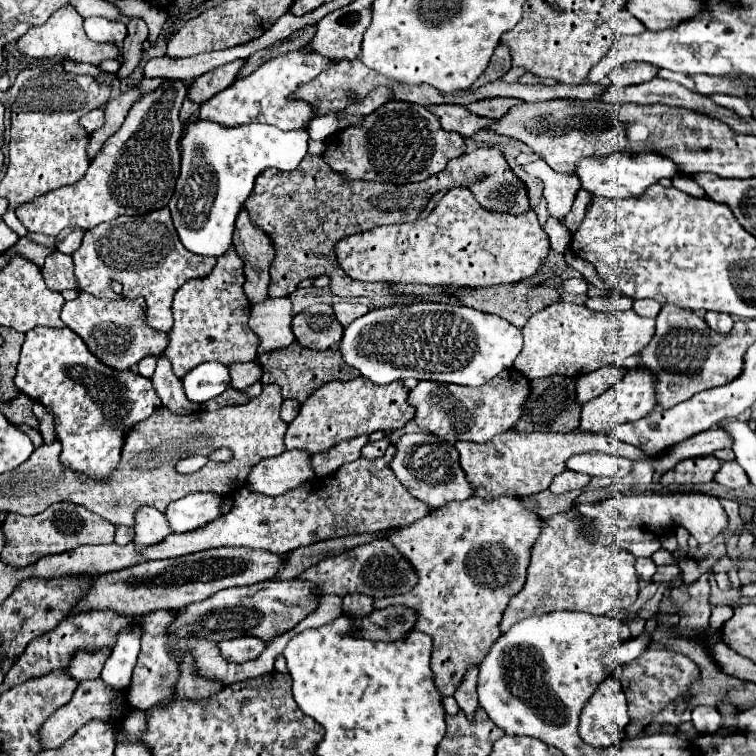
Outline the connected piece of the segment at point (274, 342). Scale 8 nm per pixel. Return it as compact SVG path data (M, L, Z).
M267 299L251 307L249 327L259 335L259 353L287 347L295 341L291 331L293 305L285 299Z

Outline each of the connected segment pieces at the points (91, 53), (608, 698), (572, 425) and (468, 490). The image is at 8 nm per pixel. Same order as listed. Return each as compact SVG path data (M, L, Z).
M65 5L61 9L57 9L49 21L45 25L33 27L29 29L19 41L17 41L17 49L29 57L29 59L41 59L41 57L59 57L59 59L71 59L77 63L91 63L97 65L105 59L115 59L119 55L117 45L111 43L93 43L85 31L83 31L83 17L75 11L75 7Z
M607 677L581 711L579 733L585 743L611 747L625 739L627 727L625 693L615 677Z
M545 377L545 379L533 379L529 383L529 399L523 407L523 415L513 427L517 433L533 433L533 431L543 431L543 433L569 433L579 427L579 413L581 405L575 399L575 379L569 377Z
M427 433L403 435L395 447L397 447L397 455L391 461L393 473L413 497L425 501L431 509L439 509L449 501L465 501L475 495L473 485L469 485L465 471L459 465L457 449L447 441L443 441L441 437Z

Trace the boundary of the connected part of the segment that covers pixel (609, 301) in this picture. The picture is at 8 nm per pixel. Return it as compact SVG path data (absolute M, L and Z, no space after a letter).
M613 293L607 297L587 297L585 301L585 307L593 311L625 311L625 309L631 309L631 305L633 301L619 293Z

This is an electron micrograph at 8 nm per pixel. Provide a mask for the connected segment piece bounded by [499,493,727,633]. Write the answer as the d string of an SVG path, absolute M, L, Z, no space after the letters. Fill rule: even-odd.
M653 493L609 497L601 503L581 503L567 513L543 519L541 535L531 549L525 587L509 601L499 623L501 633L507 633L511 625L521 619L549 611L587 611L591 615L605 615L613 609L633 605L639 593L635 557L625 549L619 549L615 539L661 539L669 535L669 525L683 525L699 545L705 545L723 533L727 527L727 513L719 499L711 495ZM607 547L613 547L615 551L605 551Z

